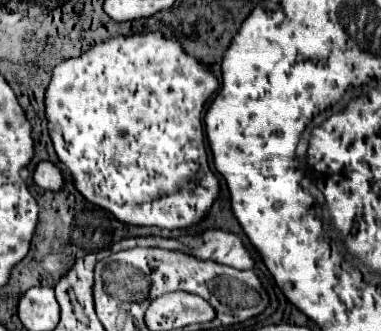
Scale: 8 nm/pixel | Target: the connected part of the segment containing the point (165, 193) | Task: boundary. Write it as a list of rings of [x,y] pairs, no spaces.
[[[146,33],[146,35],[132,35],[132,37],[116,37],[108,39],[100,45],[94,45],[90,51],[82,53],[76,59],[62,61],[56,65],[52,81],[46,89],[46,117],[48,117],[48,131],[56,149],[58,159],[64,163],[68,173],[74,177],[76,189],[92,203],[104,207],[110,211],[118,221],[130,223],[130,225],[146,225],[146,227],[188,227],[196,221],[200,221],[214,199],[220,193],[220,183],[214,177],[214,173],[208,167],[206,147],[204,147],[204,129],[202,129],[202,109],[204,103],[210,99],[210,95],[218,89],[218,79],[194,57],[186,55],[180,47],[180,43],[164,39],[162,33]]]

